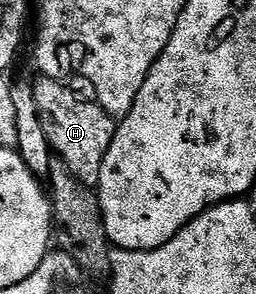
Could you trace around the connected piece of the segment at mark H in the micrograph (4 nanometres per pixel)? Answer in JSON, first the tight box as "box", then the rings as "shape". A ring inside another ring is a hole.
{"box":[33,75,118,187],"shape":[[[44,75],[38,78],[33,81],[35,103],[43,119],[43,131],[50,149],[67,166],[71,175],[79,179],[79,183],[96,187],[99,183],[99,171],[103,171],[103,159],[117,134],[118,122],[96,100],[84,101],[83,98],[76,97],[65,86],[68,84],[64,80]]]}

